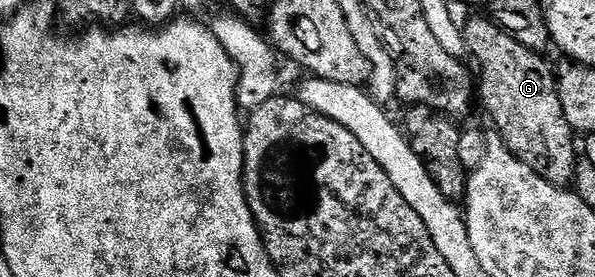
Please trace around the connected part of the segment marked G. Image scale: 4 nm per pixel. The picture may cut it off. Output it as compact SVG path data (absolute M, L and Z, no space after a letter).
M489 17L468 20L464 23L464 34L465 50L471 51L482 66L482 80L477 80L476 91L480 103L482 99L490 110L490 119L502 138L499 140L540 177L550 183L569 184L576 166L576 132L568 125L560 105L556 71L542 60L545 58L534 47L526 47Z

